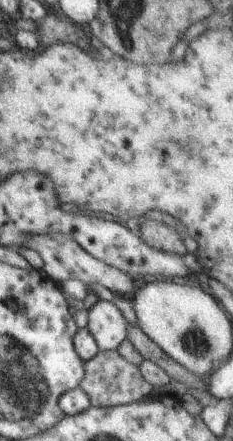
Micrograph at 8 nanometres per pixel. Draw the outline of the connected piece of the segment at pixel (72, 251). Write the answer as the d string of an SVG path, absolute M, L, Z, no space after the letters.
M55 233L54 235L45 235L42 237L34 237L33 240L26 241L20 249L34 249L36 253L40 254L44 262L43 270L48 277L51 277L57 283L62 283L64 280L80 280L84 283L99 283L114 295L127 297L131 299L134 292L132 291L132 281L126 273L120 273L112 266L106 265L103 261L94 259L88 255L77 241L72 237L66 237L62 233Z

